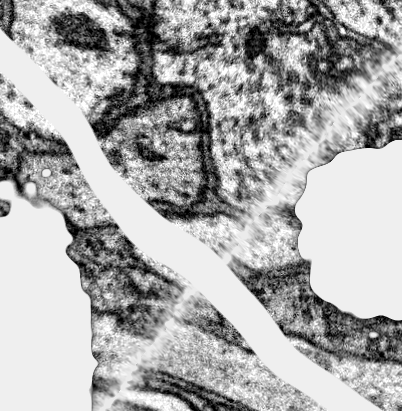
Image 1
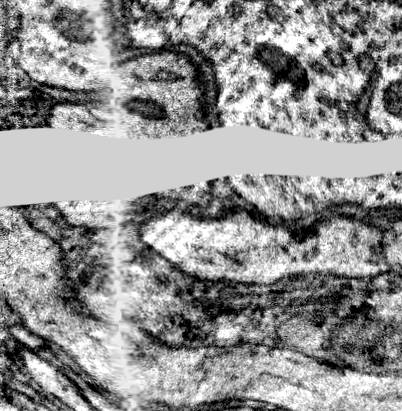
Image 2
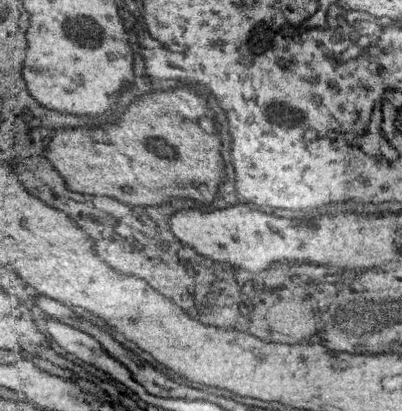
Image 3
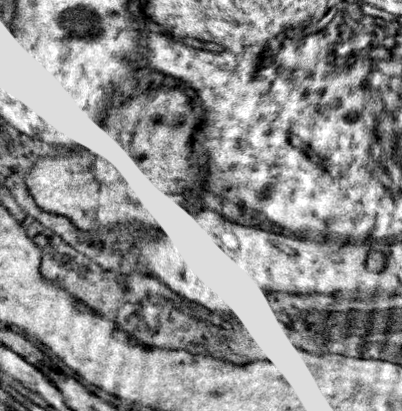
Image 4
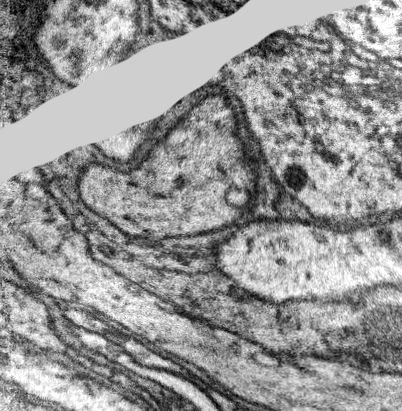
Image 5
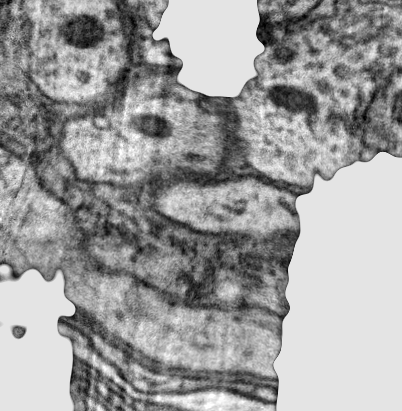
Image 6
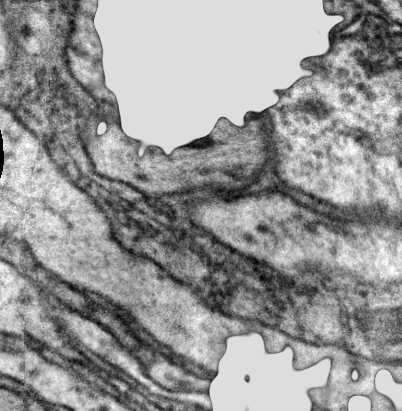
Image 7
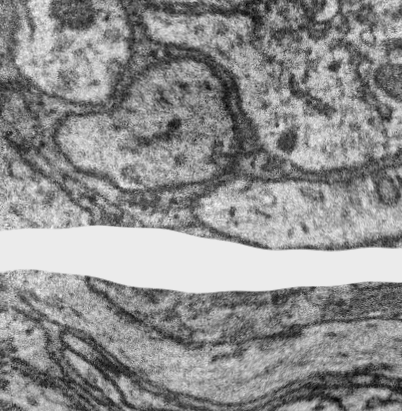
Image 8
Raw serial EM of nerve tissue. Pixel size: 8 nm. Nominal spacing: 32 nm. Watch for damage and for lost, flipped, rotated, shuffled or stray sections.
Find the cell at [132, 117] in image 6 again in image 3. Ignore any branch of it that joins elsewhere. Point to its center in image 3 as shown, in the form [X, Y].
[161, 152]

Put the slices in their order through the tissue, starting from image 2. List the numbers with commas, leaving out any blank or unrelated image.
2, 6, 3, 7, 1, 4, 8, 5

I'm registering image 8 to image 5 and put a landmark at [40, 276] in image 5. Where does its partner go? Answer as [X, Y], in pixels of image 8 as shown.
[46, 302]

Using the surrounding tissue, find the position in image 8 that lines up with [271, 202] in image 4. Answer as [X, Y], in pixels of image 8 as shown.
[292, 150]

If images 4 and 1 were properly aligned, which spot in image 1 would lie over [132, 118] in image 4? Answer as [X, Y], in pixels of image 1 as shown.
[149, 125]

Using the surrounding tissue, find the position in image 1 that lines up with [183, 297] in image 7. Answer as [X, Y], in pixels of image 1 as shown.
[104, 327]

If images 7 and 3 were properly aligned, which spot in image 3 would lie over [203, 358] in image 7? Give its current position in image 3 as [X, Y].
[182, 364]

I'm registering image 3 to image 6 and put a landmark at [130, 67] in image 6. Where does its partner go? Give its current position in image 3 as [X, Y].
[130, 78]

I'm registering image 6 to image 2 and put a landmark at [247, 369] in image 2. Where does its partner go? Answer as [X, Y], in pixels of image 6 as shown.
[262, 345]

